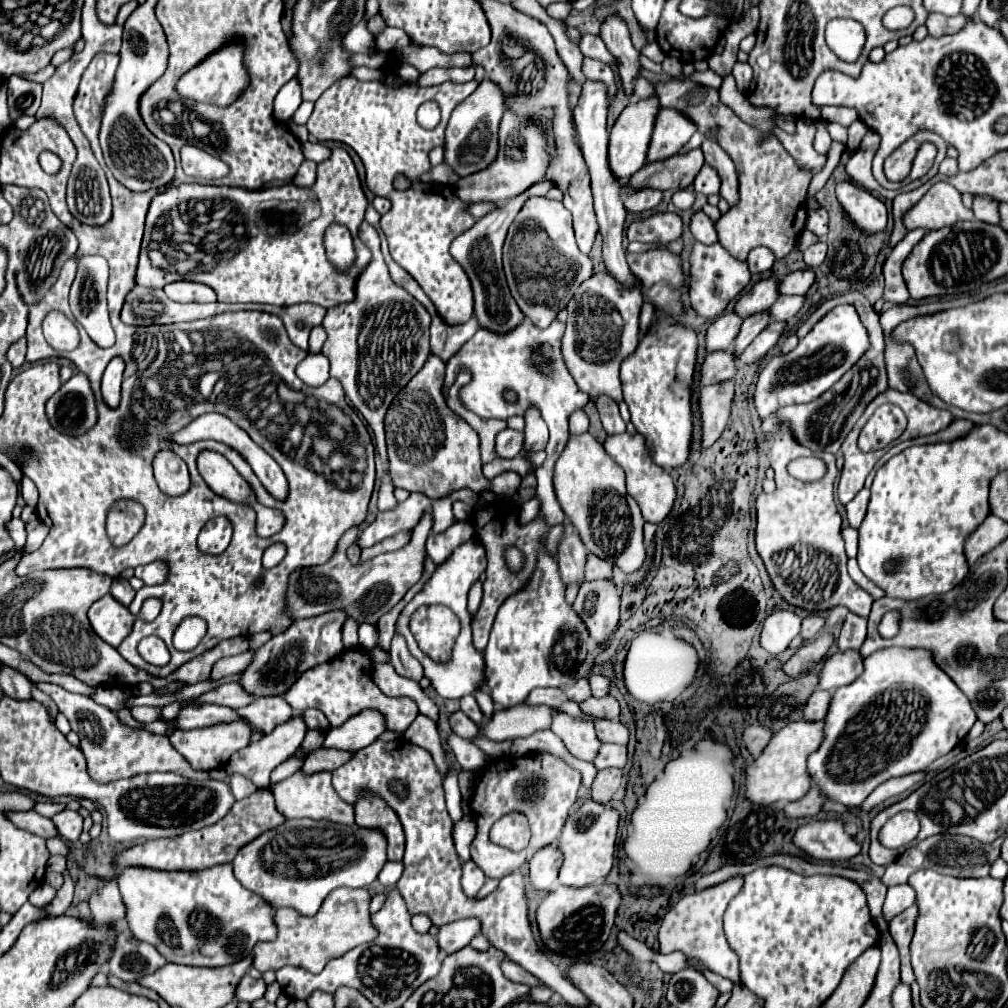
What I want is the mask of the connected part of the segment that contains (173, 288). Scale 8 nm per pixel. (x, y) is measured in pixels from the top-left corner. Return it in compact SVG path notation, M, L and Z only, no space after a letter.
M175 281L165 285L165 293L169 299L177 303L213 303L217 301L217 295L211 287L191 283L191 281Z

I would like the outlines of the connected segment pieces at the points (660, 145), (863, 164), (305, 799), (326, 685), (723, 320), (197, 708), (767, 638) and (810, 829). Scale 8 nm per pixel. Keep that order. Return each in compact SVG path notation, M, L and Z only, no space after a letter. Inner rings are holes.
M661 109L657 119L655 119L655 129L653 129L653 143L649 143L647 159L649 161L659 161L665 157L671 157L681 151L681 147L691 139L691 135L697 129L681 111L673 109Z
M869 131L869 133L863 137L863 141L861 141L859 149L855 151L855 155L851 157L851 161L847 163L847 175L849 175L849 179L851 179L853 183L865 187L867 191L873 191L873 193L877 193L877 195L881 195L881 197L895 197L897 191L885 191L885 189L875 181L875 177L873 177L873 173L871 173L871 161L873 161L873 155L877 153L879 143L881 143L881 137L879 137L875 131Z
M301 769L293 773L289 779L283 779L279 783L273 783L269 787L275 795L277 809L287 817L287 819L327 819L335 823L353 823L353 807L345 803L335 789L331 787L331 773L319 771L317 775L305 775Z
M357 645L351 649L343 649L337 659L331 659L309 671L305 671L297 683L285 693L285 701L293 707L293 711L303 711L307 707L319 707L331 725L341 725L349 717L357 715L363 709L377 709L387 719L387 729L405 731L413 719L419 715L417 703L408 697L387 697L372 679L371 655L365 647ZM327 673L327 675L323 675Z
M733 311L723 313L717 321L711 323L711 327L707 329L707 351L719 351L719 349L731 349L733 347L733 339L737 335L737 331L741 329L743 319L737 319L737 315L733 315Z
M193 703L185 707L177 717L179 729L197 729L197 727L211 727L217 723L231 723L233 719L245 719L231 707L223 705L209 705L209 703Z
M779 609L773 611L763 625L761 631L761 645L771 653L777 655L789 647L793 637L801 629L801 617L795 611Z
M811 819L793 837L795 845L815 859L851 859L861 853L861 843L845 831L843 819Z

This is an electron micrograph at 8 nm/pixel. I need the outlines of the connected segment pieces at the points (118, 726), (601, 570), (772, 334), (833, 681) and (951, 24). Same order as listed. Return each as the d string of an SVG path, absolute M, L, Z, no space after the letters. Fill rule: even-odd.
M37 683L37 687L55 701L57 709L69 719L73 731L81 737L79 749L83 751L87 759L87 771L89 771L89 777L93 777L93 781L109 783L109 781L133 777L139 773L151 773L151 771L171 771L189 779L209 777L209 773L189 767L189 761L181 753L177 753L169 737L155 735L147 731L145 727L129 727L121 723L115 711L95 703L87 695L69 693L63 687L53 685L53 683Z
M589 555L587 559L587 565L585 565L585 579L587 581L597 581L597 579L613 579L613 567L611 563L595 557L595 555Z
M771 321L771 323L753 339L753 343L741 353L739 361L741 361L741 363L757 363L761 357L767 355L767 351L771 351L771 349L777 345L777 341L779 341L779 337L783 335L785 329L787 329L787 323L775 323L775 321Z
M837 651L827 657L819 675L819 689L835 691L847 683L853 683L863 671L861 651Z
M931 13L927 17L927 29L929 35L933 37L941 37L941 35L949 35L949 33L957 33L969 19L965 19L965 15L955 15L955 17L945 17L941 13Z

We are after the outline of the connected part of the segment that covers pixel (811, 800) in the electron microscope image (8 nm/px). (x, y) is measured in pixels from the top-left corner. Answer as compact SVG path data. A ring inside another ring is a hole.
M811 787L803 799L785 805L785 815L787 817L813 817L821 811L823 803L825 803L825 797L821 795L821 791L817 791L817 787Z

